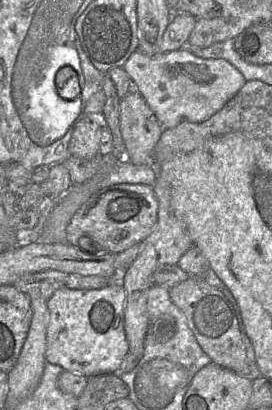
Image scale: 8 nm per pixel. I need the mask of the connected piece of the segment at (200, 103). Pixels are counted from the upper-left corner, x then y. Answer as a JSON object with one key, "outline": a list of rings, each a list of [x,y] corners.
{"outline":[[[188,48],[148,56],[141,51],[134,51],[125,64],[125,72],[132,81],[132,86],[146,100],[164,129],[175,128],[182,123],[206,121],[220,111],[246,84],[242,73],[224,59],[204,59],[194,55]]]}

